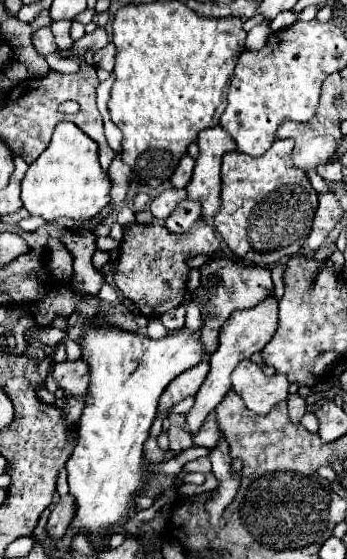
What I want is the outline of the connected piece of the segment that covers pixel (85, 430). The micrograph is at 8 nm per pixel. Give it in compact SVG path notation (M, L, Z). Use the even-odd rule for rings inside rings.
M89 326L79 346L81 358L89 366L89 392L79 420L77 446L65 464L69 494L77 502L77 514L71 526L75 530L83 528L89 534L103 534L103 530L125 520L133 506L131 502L141 490L145 466L143 442L149 438L159 396L175 376L199 364L207 352L201 344L201 332L189 332L187 328L153 340L115 326Z

